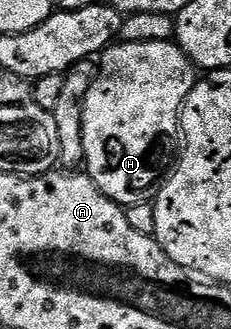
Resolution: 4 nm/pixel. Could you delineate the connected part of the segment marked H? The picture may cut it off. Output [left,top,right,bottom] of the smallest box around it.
[83,41,199,207]

